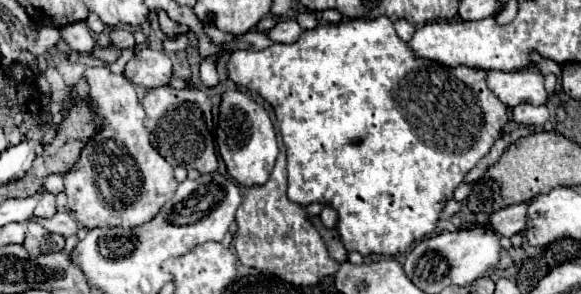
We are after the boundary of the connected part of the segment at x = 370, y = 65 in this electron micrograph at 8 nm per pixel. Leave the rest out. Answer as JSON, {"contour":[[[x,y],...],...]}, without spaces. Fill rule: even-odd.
{"contour":[[[386,16],[378,20],[364,22],[364,20],[342,20],[340,24],[320,24],[316,30],[302,32],[300,40],[294,44],[278,44],[274,42],[266,50],[234,50],[228,62],[228,78],[232,78],[238,86],[258,92],[264,100],[268,100],[276,110],[276,120],[280,124],[280,134],[288,154],[288,198],[296,204],[308,206],[312,202],[330,204],[338,210],[338,232],[344,248],[348,252],[356,250],[362,256],[380,254],[380,256],[396,256],[406,252],[412,244],[420,242],[424,236],[432,234],[444,204],[454,196],[454,190],[464,182],[464,176],[484,158],[492,144],[500,138],[500,130],[508,122],[506,106],[488,90],[486,86],[486,70],[476,70],[468,66],[456,66],[454,70],[426,62],[416,58],[406,42],[396,36],[392,22]]]}

